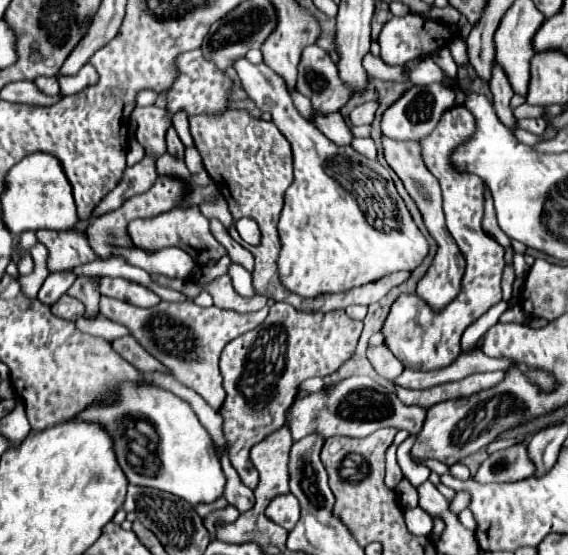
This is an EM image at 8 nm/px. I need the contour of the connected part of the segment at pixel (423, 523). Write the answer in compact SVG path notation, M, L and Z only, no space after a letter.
M419 506L405 510L405 524L407 524L407 530L415 536L429 536L433 530L433 518Z

